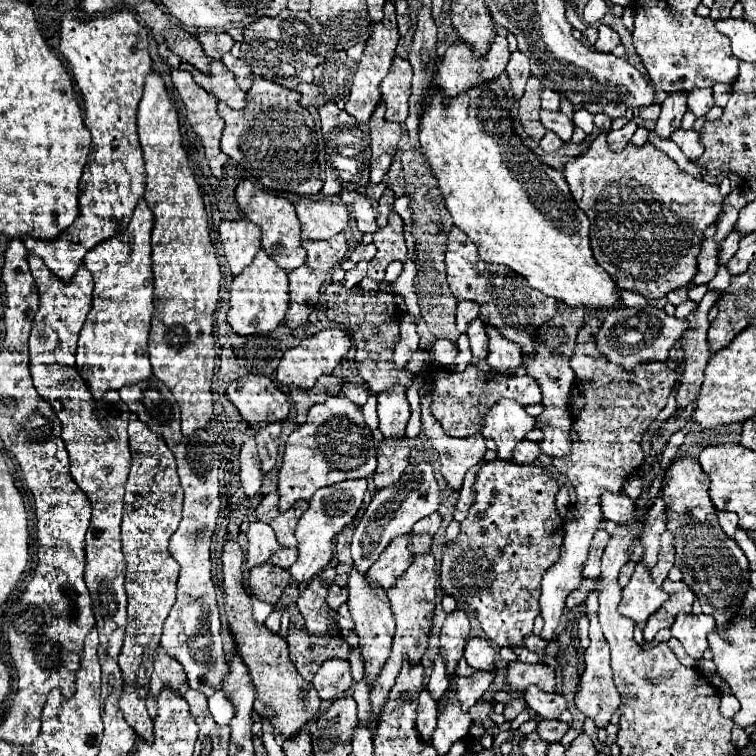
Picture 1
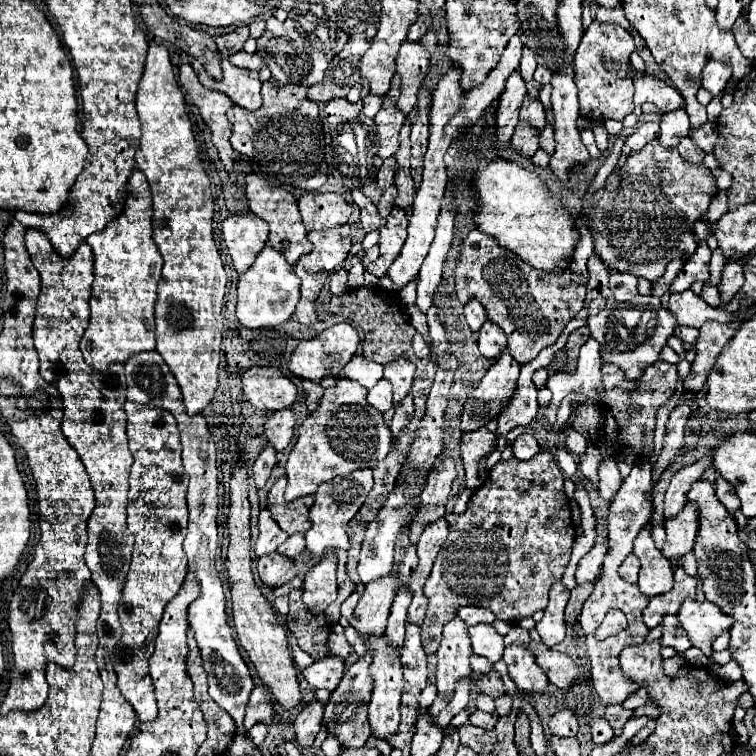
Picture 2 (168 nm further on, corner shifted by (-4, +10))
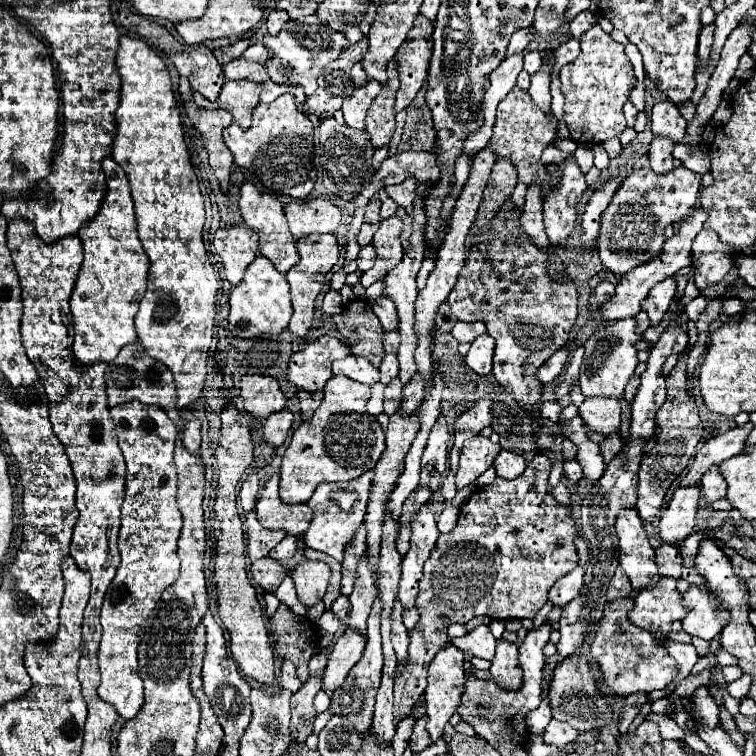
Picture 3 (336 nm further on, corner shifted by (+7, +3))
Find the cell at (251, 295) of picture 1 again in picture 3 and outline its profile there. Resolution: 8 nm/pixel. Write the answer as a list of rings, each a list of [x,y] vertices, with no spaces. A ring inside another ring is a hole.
[[[258,255],[246,269],[240,285],[230,293],[230,315],[228,329],[236,337],[258,337],[262,333],[280,333],[288,327],[292,315],[290,287],[286,275],[276,271],[276,267],[262,255]]]

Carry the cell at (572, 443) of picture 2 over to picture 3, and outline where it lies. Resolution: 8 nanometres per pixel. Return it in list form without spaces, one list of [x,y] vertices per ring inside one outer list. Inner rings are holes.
[[[566,459],[564,461],[564,475],[570,479],[570,481],[578,481],[582,477],[582,467],[576,459]]]

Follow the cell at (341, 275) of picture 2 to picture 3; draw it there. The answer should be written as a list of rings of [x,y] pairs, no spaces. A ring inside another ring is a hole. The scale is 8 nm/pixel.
[[[330,289],[330,291],[324,295],[322,309],[324,309],[328,315],[336,315],[336,313],[340,313],[340,311],[342,311],[342,307],[344,307],[344,303],[342,303],[340,293],[338,293],[338,291],[334,291],[334,289]]]

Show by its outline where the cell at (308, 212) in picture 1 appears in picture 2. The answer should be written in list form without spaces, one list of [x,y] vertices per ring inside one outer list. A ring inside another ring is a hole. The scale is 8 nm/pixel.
[[[307,192],[297,200],[297,204],[307,232],[341,226],[353,212],[353,206],[349,202],[331,192]]]

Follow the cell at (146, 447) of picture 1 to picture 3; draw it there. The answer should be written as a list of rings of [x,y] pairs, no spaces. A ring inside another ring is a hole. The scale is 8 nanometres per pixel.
[[[116,405],[110,409],[110,415],[116,425],[118,443],[128,471],[118,537],[122,563],[106,591],[100,613],[102,641],[98,663],[102,681],[98,695],[112,703],[120,717],[134,719],[144,705],[144,687],[138,675],[136,651],[144,637],[150,611],[156,607],[168,585],[174,583],[180,569],[176,541],[182,527],[182,515],[176,505],[176,467],[172,459],[178,433],[160,407]]]

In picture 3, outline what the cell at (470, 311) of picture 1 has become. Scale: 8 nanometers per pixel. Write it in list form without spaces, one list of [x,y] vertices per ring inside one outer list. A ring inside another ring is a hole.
[[[458,321],[452,329],[452,335],[456,337],[456,341],[460,343],[472,343],[478,335],[486,333],[486,327],[484,323],[480,321],[472,321],[472,323],[466,323],[466,321]]]

